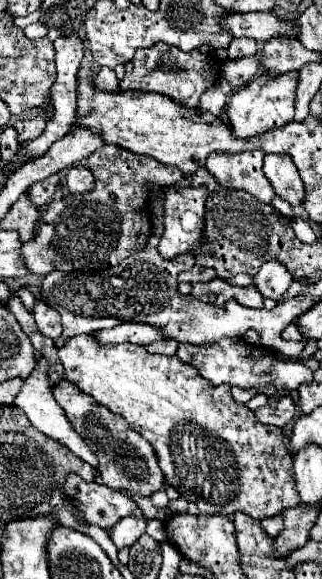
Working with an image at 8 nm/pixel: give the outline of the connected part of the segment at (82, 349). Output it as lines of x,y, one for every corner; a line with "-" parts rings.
75,335
71,339
67,339
67,343
59,349
59,361
61,365
65,367
65,379
71,381
75,387
79,387
79,391
91,395
97,403
105,405
107,409
111,409
113,413
119,413
127,419
127,423
137,431
141,433
153,447
155,447
155,453
157,453
157,459
159,459
159,467
163,469
165,473
165,481
175,487
187,501
193,501
201,513
205,515
233,515
237,511
261,521
265,517
271,517
271,515
277,515
281,513
285,507
295,507
301,499
299,499
299,493
295,489
295,477
293,477
293,457
291,453
287,451
287,445
283,441
283,431
281,427
275,427
275,425
265,425
257,419
255,411
247,409
245,403
237,403
231,395
231,385
211,385
205,377
199,375
199,369
193,367
191,363
185,363
181,361
177,355
153,355
153,353
147,353
147,349
143,345
133,345
133,343
123,343
123,345
103,345
99,343
93,335

